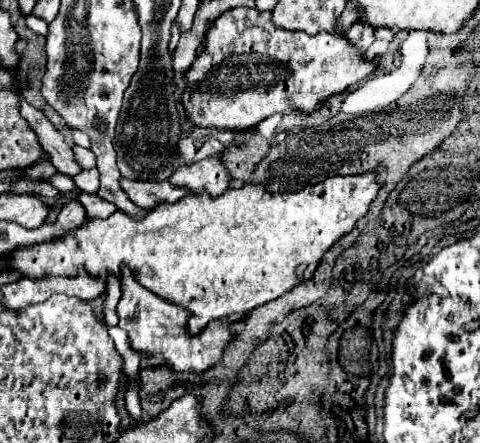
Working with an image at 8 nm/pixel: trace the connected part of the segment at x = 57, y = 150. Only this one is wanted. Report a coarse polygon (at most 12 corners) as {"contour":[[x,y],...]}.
{"contour":[[21,100],[21,116],[61,174],[83,170],[49,118]]}

